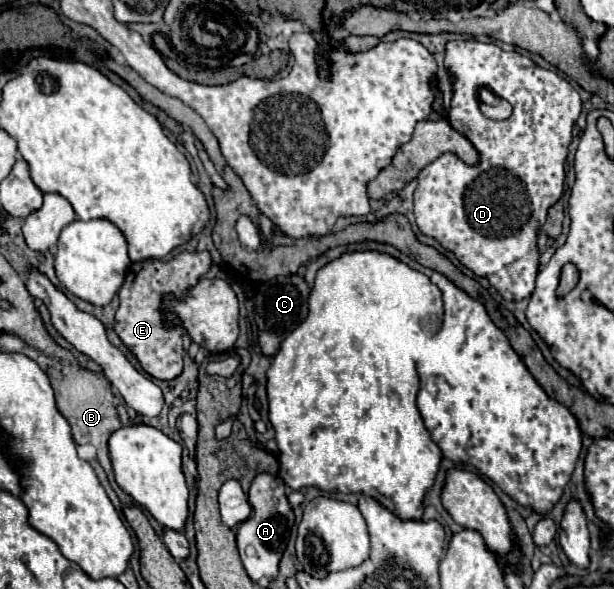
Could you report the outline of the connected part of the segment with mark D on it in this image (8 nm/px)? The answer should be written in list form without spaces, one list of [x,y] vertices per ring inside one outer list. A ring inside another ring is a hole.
[[[459,39],[459,41],[449,41],[447,43],[447,51],[445,51],[445,67],[449,69],[449,73],[455,77],[455,85],[453,85],[453,99],[451,99],[451,109],[449,109],[449,123],[455,131],[463,133],[471,143],[473,147],[479,151],[481,155],[481,163],[477,167],[473,165],[467,165],[463,163],[459,157],[455,155],[441,155],[439,159],[435,159],[431,165],[427,165],[425,169],[421,169],[417,181],[417,189],[415,189],[415,221],[417,221],[417,227],[423,235],[427,237],[433,237],[435,241],[439,241],[439,245],[451,253],[455,253],[455,257],[469,269],[473,271],[477,277],[487,277],[489,283],[503,295],[503,299],[507,301],[521,301],[525,297],[529,297],[535,289],[535,275],[537,275],[537,267],[539,267],[539,253],[537,253],[537,235],[545,223],[545,217],[547,217],[547,209],[561,197],[563,193],[563,181],[565,181],[565,171],[563,171],[563,165],[565,165],[565,159],[567,159],[567,147],[573,139],[571,135],[571,129],[573,129],[573,123],[577,121],[579,113],[581,113],[581,97],[579,93],[565,81],[561,79],[557,73],[553,71],[547,71],[547,69],[541,69],[537,67],[529,57],[517,53],[517,51],[503,51],[501,47],[497,45],[491,45],[491,43],[479,43],[479,41],[465,41],[465,39]],[[481,87],[487,87],[491,89],[493,93],[497,93],[499,97],[507,99],[509,103],[513,103],[513,115],[505,121],[493,121],[493,119],[487,119],[481,111],[479,111],[479,99],[477,99],[477,91]]]

